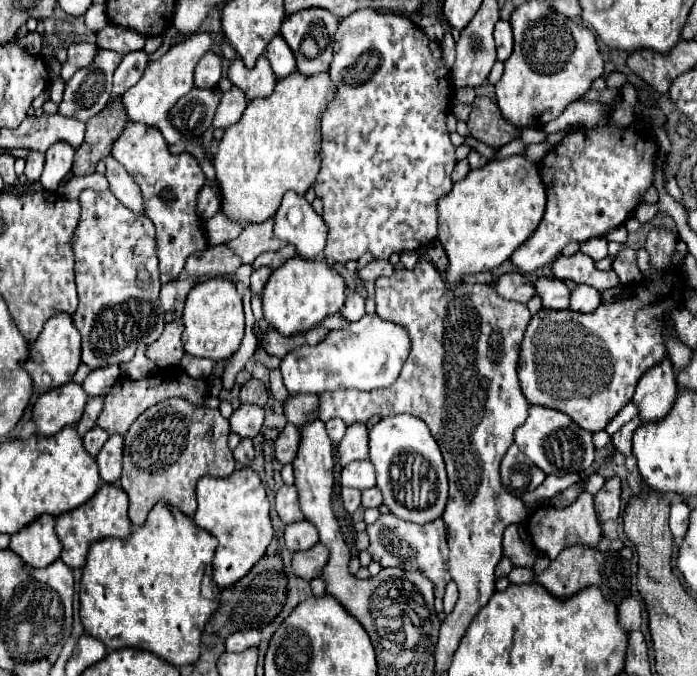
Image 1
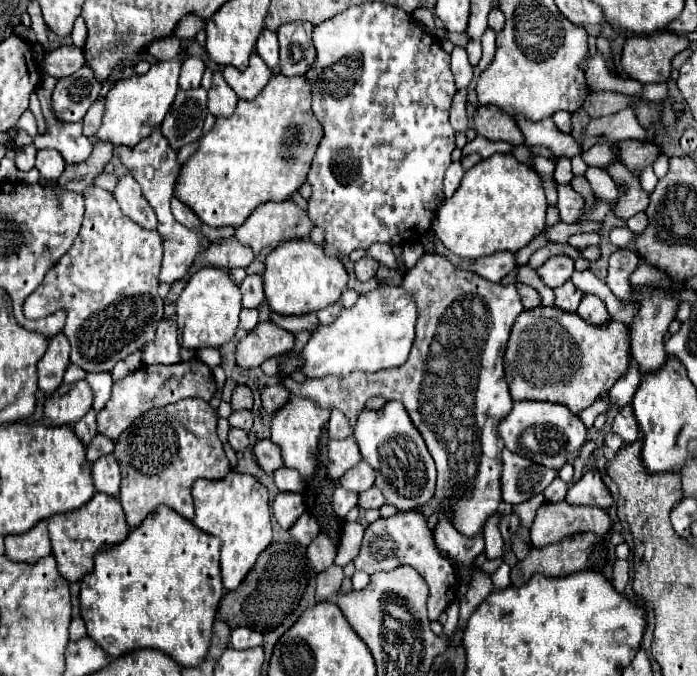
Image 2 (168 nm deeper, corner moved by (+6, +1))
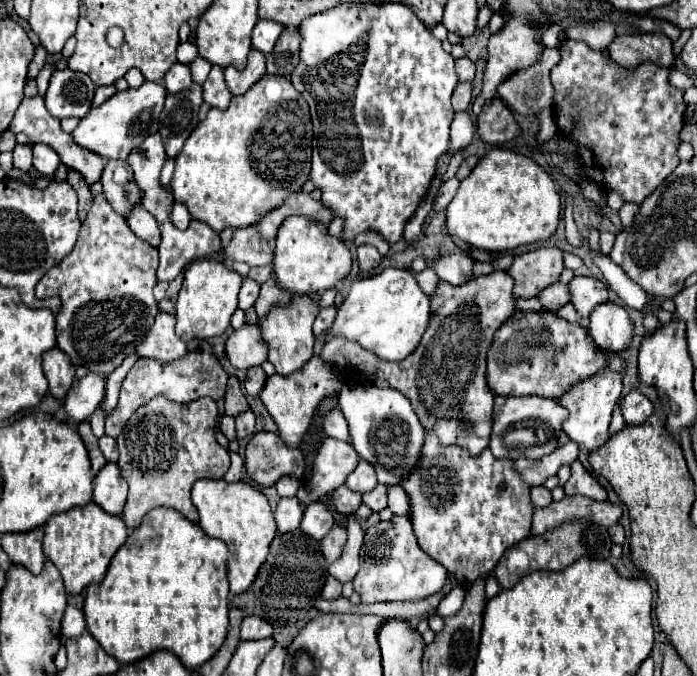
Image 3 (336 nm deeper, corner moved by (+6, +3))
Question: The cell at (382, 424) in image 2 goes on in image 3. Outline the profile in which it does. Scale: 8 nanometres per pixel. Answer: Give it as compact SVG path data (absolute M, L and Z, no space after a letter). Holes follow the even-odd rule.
M358 384L344 386L338 396L338 404L350 424L350 440L354 448L364 460L374 464L378 484L400 486L420 462L426 440L426 430L410 408L410 400L392 388Z

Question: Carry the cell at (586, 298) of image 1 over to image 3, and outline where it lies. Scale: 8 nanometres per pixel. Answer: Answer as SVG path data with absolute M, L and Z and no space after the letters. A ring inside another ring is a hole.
M602 302L590 312L590 334L600 348L618 352L630 346L632 320L622 306Z

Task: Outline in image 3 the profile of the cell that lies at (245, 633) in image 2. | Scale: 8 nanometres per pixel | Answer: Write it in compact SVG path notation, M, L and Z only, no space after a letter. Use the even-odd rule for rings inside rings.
M246 616L240 626L240 640L260 640L260 638L270 638L272 636L272 626L254 616Z

